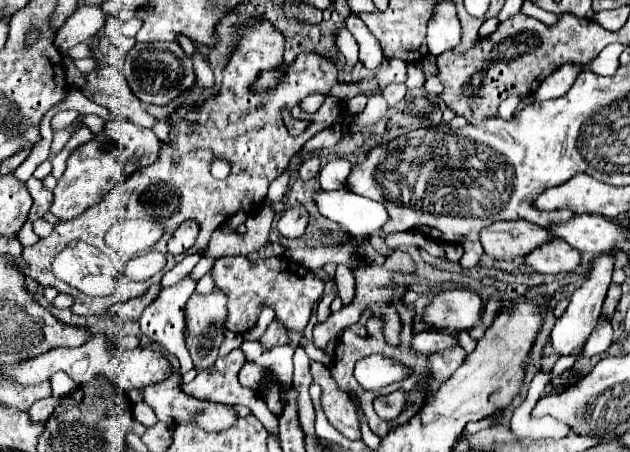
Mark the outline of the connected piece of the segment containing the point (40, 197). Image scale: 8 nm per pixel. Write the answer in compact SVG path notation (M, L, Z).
M34 176L26 182L26 186L28 186L28 190L30 190L32 198L34 198L34 204L32 204L32 210L30 210L30 220L34 222L34 220L42 218L44 212L50 210L52 192L50 192L50 190L40 182L40 180L36 180Z

